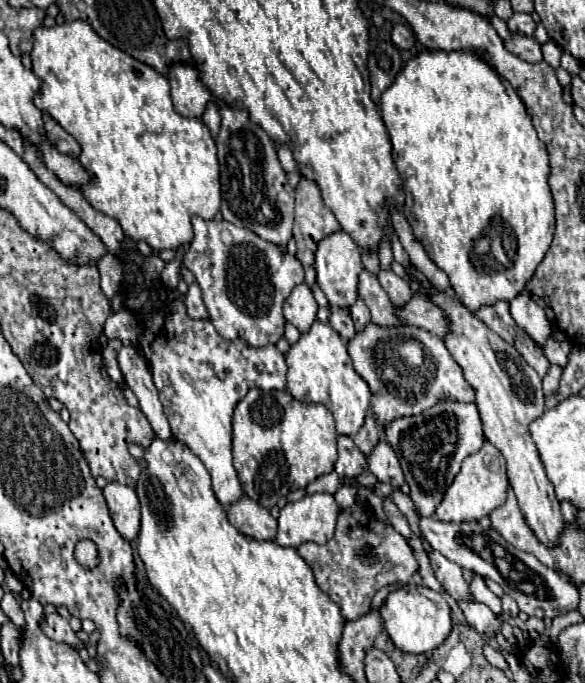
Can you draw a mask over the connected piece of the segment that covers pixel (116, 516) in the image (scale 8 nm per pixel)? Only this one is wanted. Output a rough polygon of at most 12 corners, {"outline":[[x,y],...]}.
{"outline":[[110,482],[104,498],[120,536],[140,532],[140,502],[124,484]]}

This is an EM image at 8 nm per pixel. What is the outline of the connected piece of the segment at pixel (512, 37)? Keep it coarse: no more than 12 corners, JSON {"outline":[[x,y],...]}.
{"outline":[[496,16],[490,22],[508,50],[526,62],[542,62],[536,38],[510,34],[506,22]]}

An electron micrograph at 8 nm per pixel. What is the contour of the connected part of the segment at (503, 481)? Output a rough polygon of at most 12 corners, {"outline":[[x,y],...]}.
{"outline":[[486,440],[448,488],[442,522],[480,520],[502,506],[506,462]]}

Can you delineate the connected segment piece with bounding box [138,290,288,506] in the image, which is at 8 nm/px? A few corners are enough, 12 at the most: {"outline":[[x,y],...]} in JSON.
{"outline":[[158,292],[138,348],[222,506],[246,492],[232,410],[284,390],[276,346],[226,342]]}

